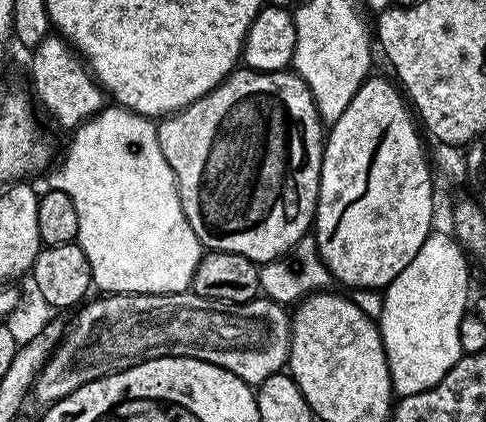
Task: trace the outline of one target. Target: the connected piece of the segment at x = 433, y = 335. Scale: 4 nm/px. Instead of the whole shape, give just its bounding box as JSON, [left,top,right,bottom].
[377,231,469,398]

